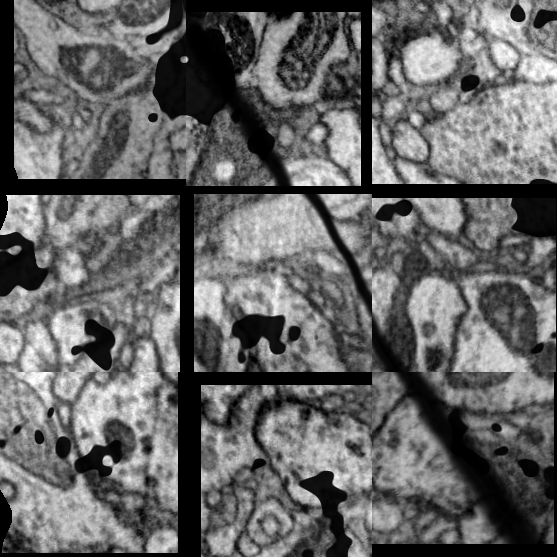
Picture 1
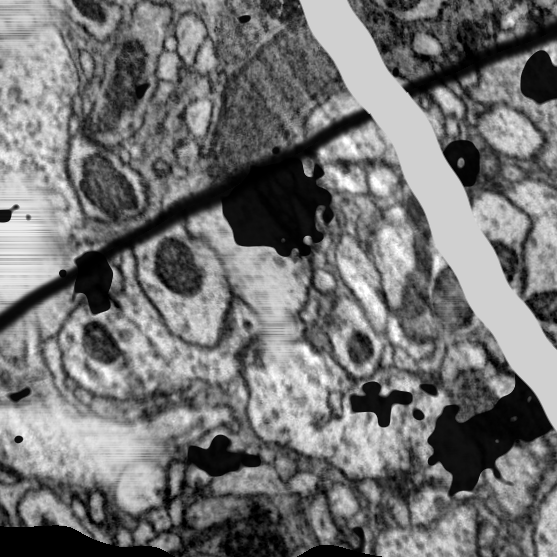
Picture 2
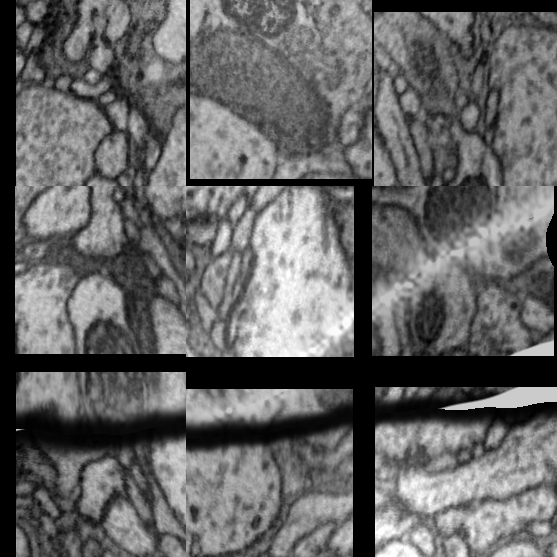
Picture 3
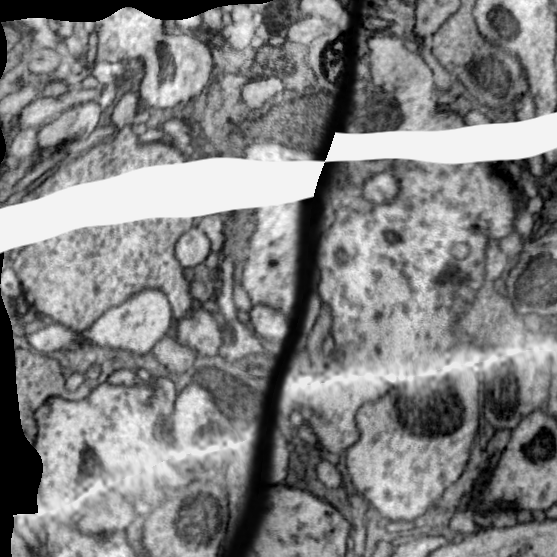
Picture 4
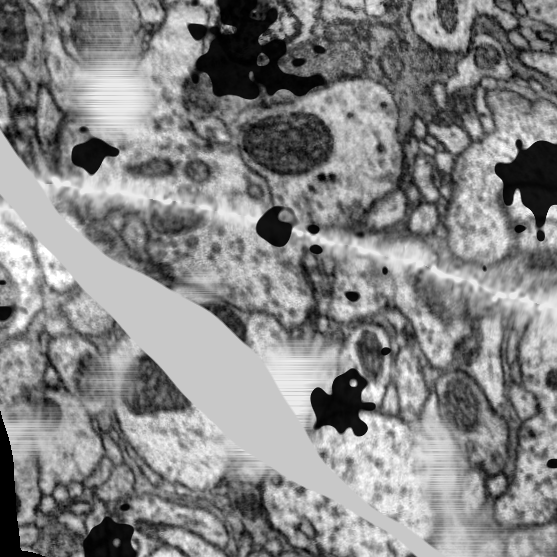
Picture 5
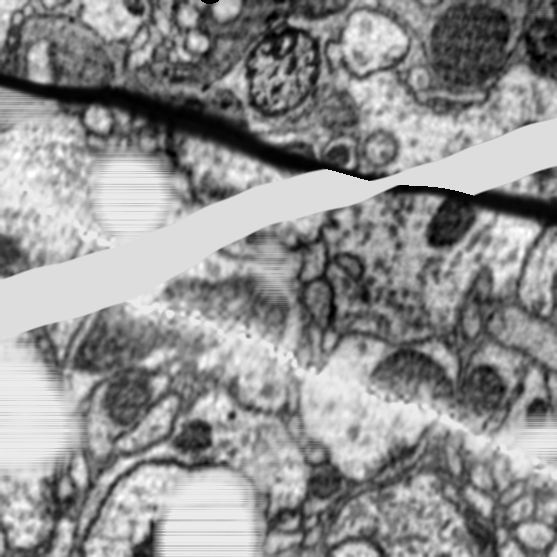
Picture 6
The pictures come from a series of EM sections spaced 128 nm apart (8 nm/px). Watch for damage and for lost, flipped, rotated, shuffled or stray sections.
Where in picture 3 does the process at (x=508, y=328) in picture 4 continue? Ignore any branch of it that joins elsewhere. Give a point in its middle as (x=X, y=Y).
(x=390, y=237)

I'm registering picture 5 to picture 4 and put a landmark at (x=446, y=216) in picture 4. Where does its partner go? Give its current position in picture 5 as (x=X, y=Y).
(x=149, y=155)

